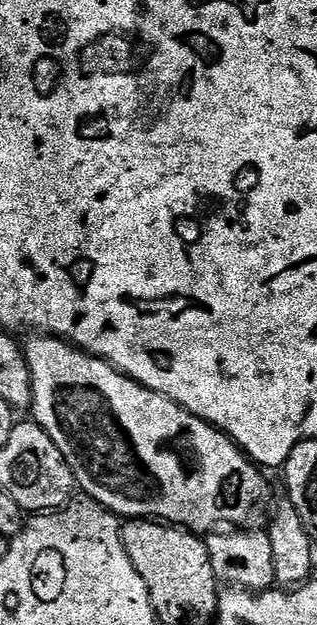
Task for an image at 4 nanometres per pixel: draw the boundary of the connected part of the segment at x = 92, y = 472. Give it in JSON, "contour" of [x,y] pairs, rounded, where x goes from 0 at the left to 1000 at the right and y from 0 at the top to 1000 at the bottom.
{"contour":[[[123,533],[79,549],[79,563],[88,574],[88,586],[98,590],[101,638],[107,675],[155,693],[167,712],[192,718],[192,725],[211,734],[218,750],[237,758],[237,771],[246,784],[271,797],[293,798],[344,818],[360,818],[379,827],[461,827],[470,832],[511,834],[521,838],[543,838],[562,845],[587,846],[612,853],[666,853],[681,848],[688,837],[713,830],[732,830],[732,838],[754,840],[767,829],[814,808],[839,789],[842,779],[830,774],[833,755],[801,739],[782,736],[763,715],[748,714],[732,702],[685,685],[650,677],[644,670],[625,670],[609,661],[596,661],[571,648],[558,648],[533,635],[445,616],[426,606],[372,594],[356,582],[331,574],[309,574],[300,568],[278,568],[271,562],[249,560],[215,544],[189,542],[145,533]]]}

